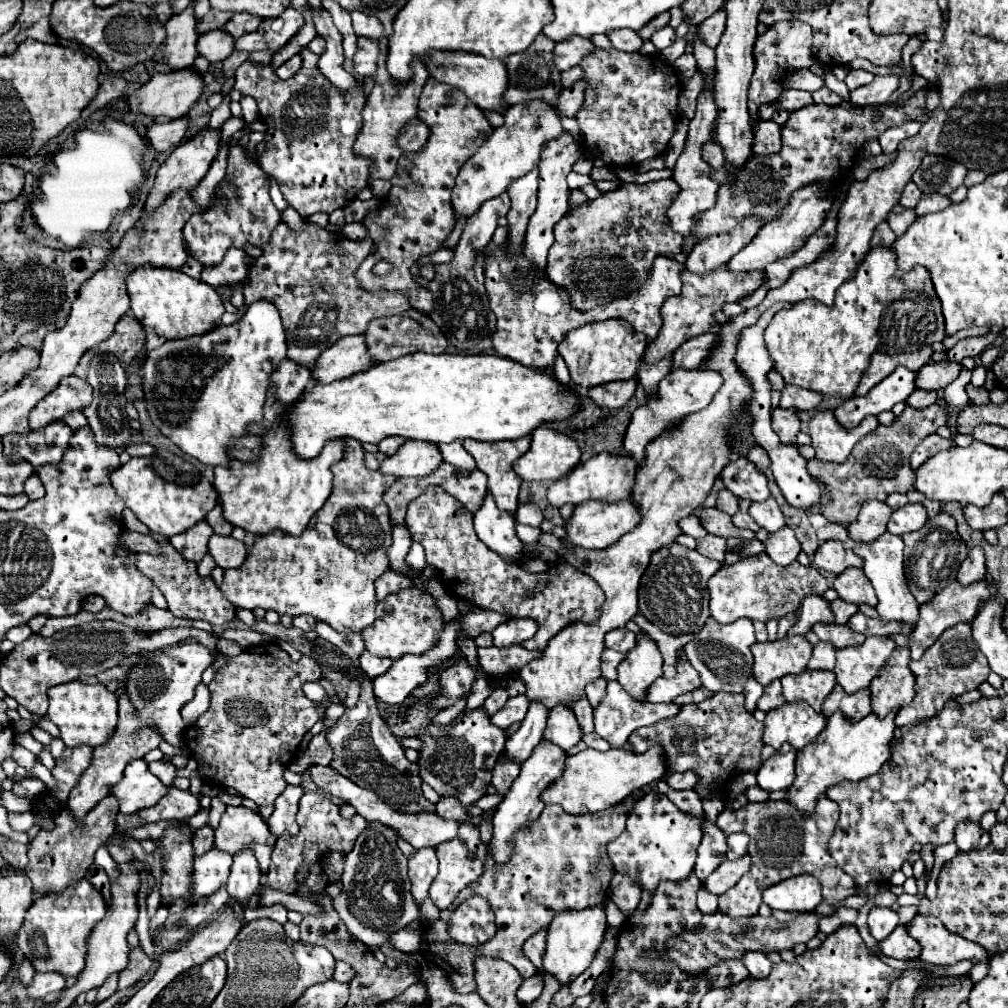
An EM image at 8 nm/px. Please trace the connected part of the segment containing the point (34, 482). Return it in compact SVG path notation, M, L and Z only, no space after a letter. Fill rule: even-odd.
M34 473L28 481L26 481L26 487L24 487L24 493L28 495L28 499L40 499L40 497L44 497L44 485L42 485L42 481L40 481L40 477Z

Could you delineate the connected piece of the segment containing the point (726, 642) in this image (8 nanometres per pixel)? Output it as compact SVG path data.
M712 617L706 621L706 627L696 635L694 641L690 641L684 649L688 661L692 667L700 673L702 687L710 691L728 691L728 693L740 693L746 685L746 679L752 677L752 651L750 647L756 643L754 627L750 619L738 619L730 625L720 625Z

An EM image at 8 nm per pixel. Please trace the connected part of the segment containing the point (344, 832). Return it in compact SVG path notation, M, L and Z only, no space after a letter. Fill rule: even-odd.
M304 793L300 799L300 811L298 811L298 825L302 827L302 831L292 837L292 835L282 835L278 837L276 845L274 845L274 853L272 853L272 863L268 867L268 873L262 875L260 883L270 885L278 891L286 891L286 893L294 893L296 891L296 871L300 867L302 861L308 863L308 867L320 857L326 857L332 851L344 851L348 853L356 841L356 837L360 835L360 831L366 827L366 819L362 819L362 815L354 815L352 819L342 819L338 813L338 807L322 793Z

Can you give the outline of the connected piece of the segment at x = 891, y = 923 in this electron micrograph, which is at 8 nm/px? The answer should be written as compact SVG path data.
M872 907L868 913L868 927L874 939L886 939L898 925L898 913L890 907Z

